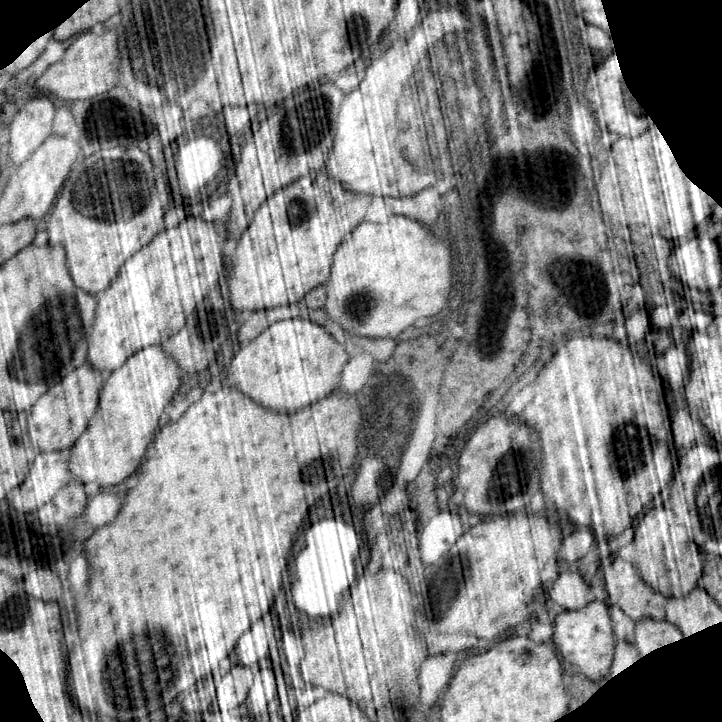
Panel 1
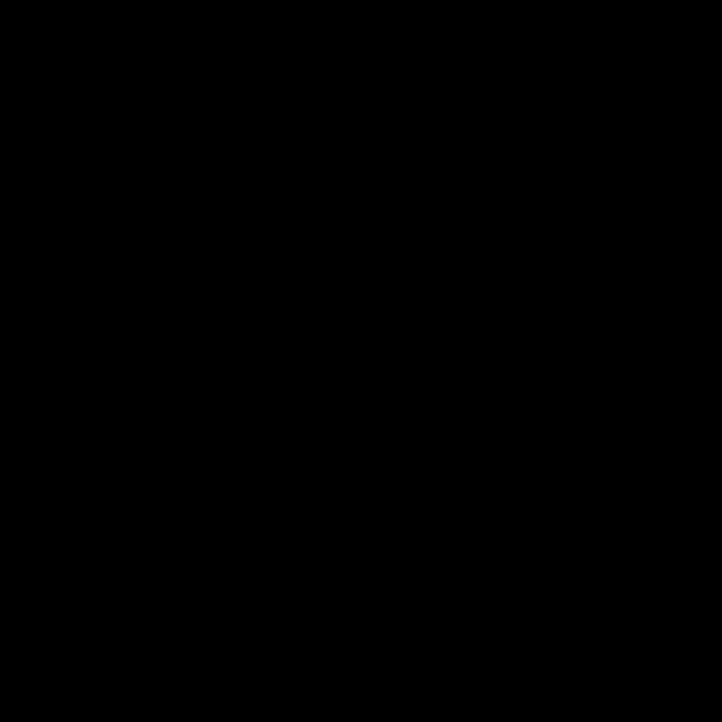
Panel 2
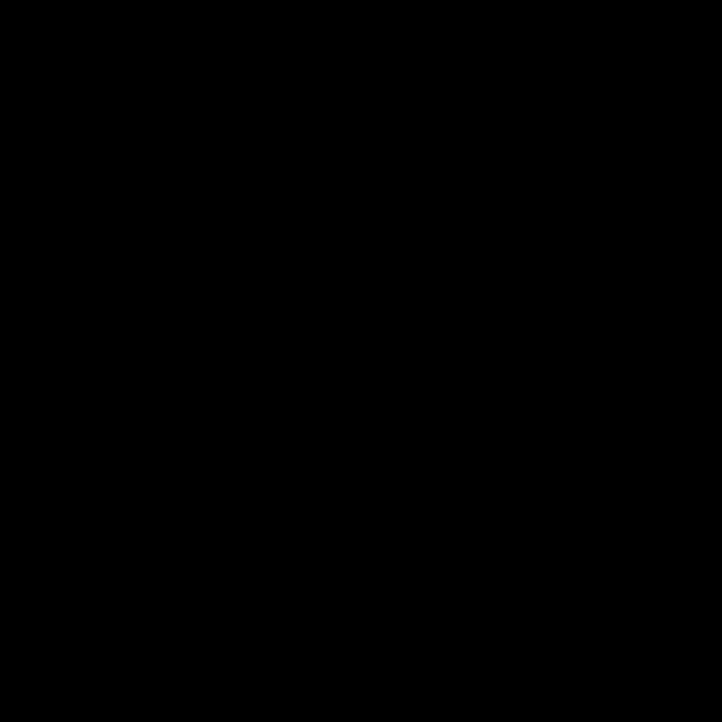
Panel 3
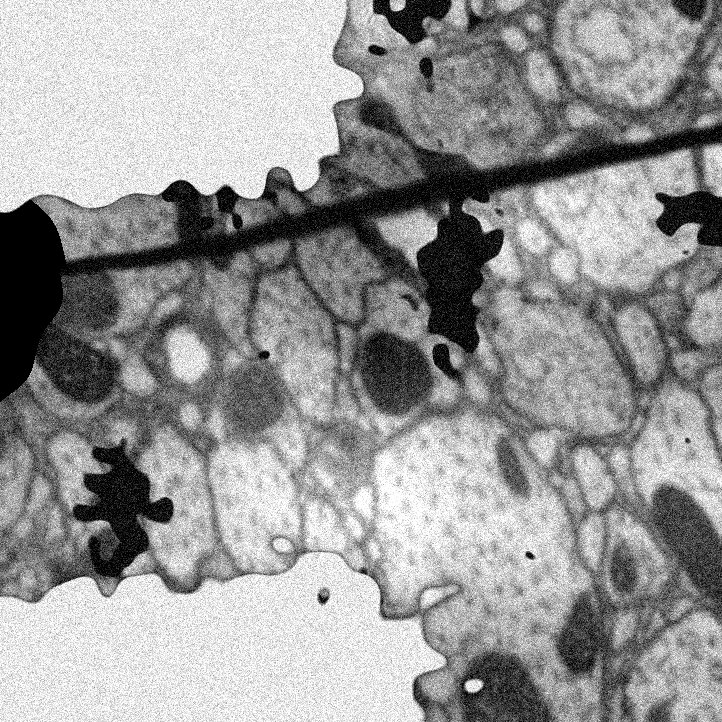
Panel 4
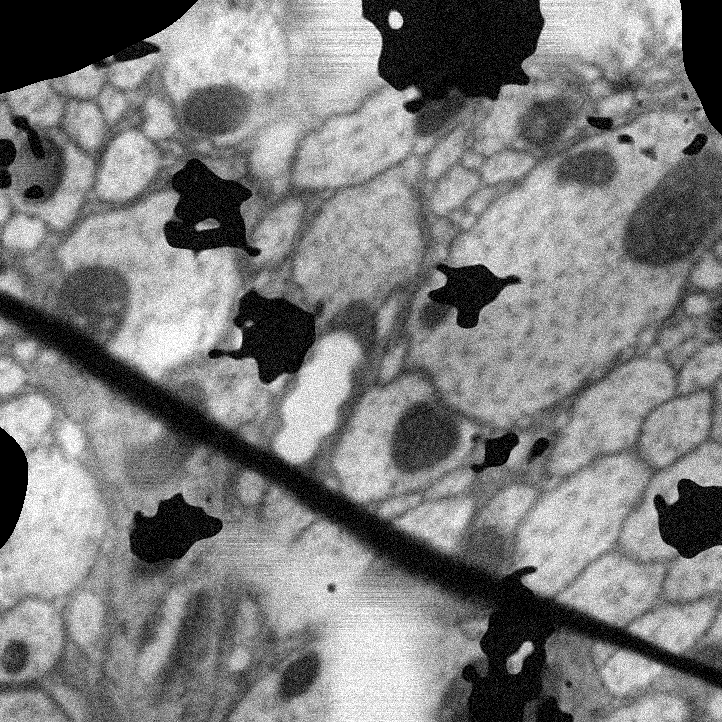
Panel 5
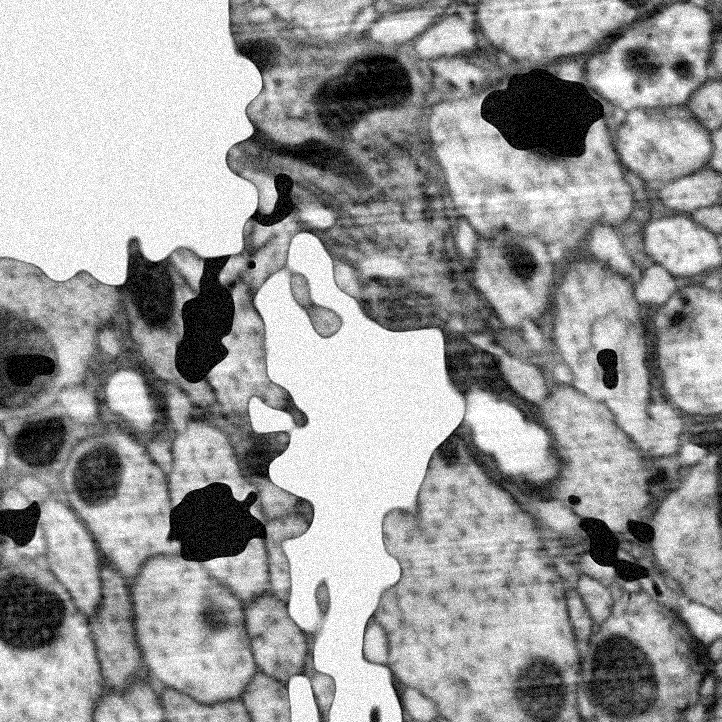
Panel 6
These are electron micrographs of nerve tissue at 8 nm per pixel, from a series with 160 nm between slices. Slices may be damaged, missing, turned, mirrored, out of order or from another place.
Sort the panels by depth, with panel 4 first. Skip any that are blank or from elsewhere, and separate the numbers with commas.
4, 5, 6, 1

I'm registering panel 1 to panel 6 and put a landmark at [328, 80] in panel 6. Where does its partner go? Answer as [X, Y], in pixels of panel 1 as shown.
[560, 237]

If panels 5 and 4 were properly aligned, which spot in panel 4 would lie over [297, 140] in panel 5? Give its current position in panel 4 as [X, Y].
[701, 360]

